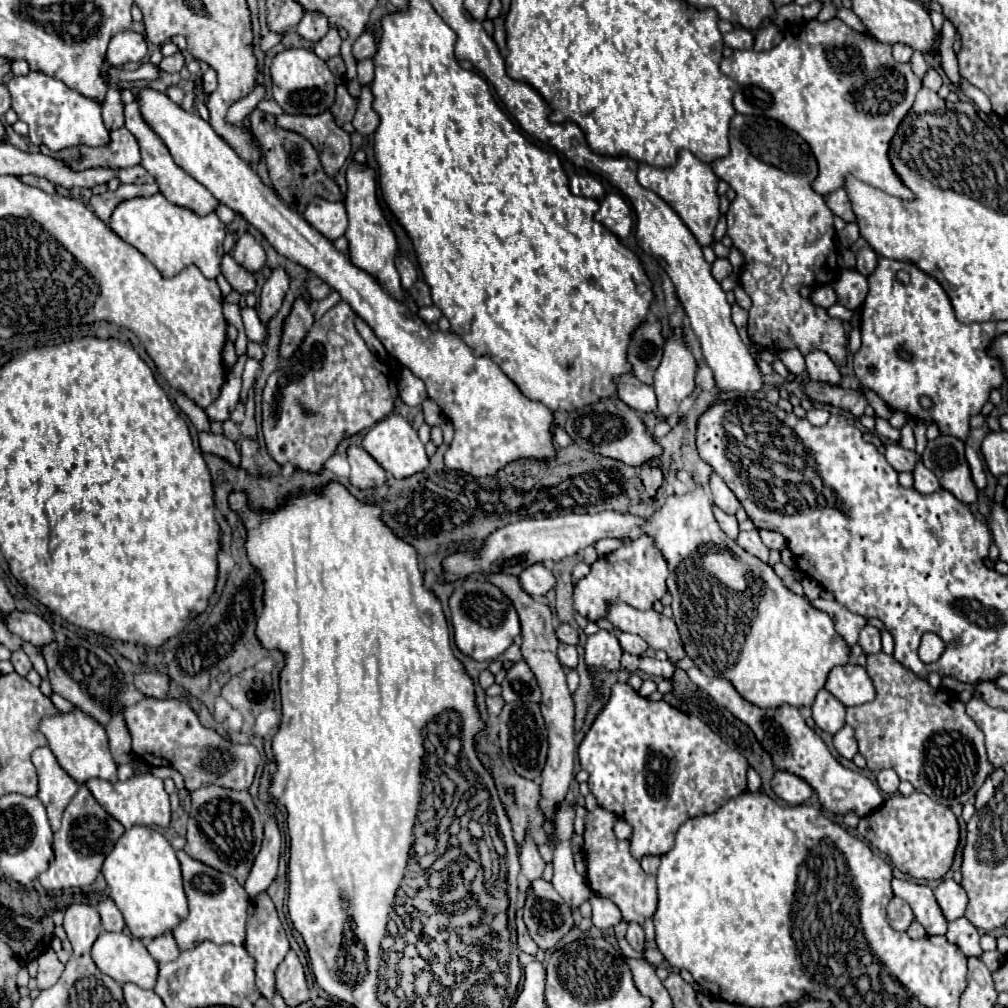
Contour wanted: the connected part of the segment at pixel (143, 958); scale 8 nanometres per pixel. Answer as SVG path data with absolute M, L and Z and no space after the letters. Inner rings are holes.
M100 932L100 936L96 938L96 944L92 944L92 960L94 964L100 968L100 972L108 974L110 978L114 978L118 984L138 984L140 988L154 988L156 984L156 976L158 976L158 964L156 960L152 960L152 956L148 954L148 950L144 948L144 944L138 938L130 938L124 932Z

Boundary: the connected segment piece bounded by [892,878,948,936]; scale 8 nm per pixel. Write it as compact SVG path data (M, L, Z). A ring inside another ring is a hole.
M892 880L892 890L896 896L904 898L912 910L916 920L926 928L926 934L946 934L946 924L944 914L940 912L940 906L936 904L936 898L932 894L930 886L922 886L910 880Z

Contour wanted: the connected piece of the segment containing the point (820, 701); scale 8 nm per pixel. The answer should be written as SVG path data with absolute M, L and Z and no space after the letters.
M820 690L812 706L812 718L816 726L828 734L836 734L846 724L844 716L846 708L842 706L842 702L838 702L828 690Z

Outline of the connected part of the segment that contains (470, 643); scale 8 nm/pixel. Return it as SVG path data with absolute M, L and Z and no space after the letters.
M466 578L462 582L462 588L456 588L454 594L450 596L450 612L452 612L452 626L454 626L454 642L458 650L462 650L464 654L468 654L478 662L498 658L520 634L516 608L488 580Z

